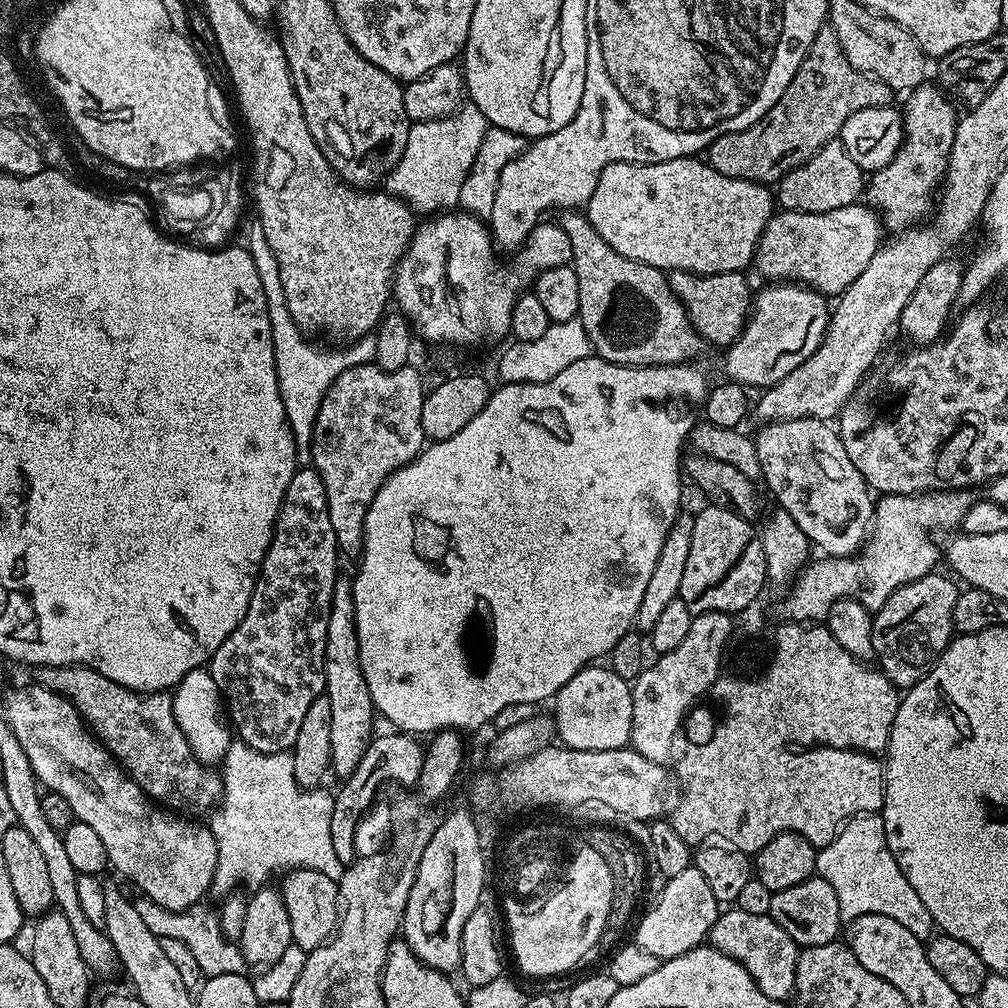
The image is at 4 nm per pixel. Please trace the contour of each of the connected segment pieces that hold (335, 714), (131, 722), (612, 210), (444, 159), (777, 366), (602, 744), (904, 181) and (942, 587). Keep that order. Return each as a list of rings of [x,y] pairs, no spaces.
[[[342,574],[336,578],[334,584],[324,655],[324,696],[330,702],[331,771],[335,775],[337,772],[337,777],[340,778],[354,774],[358,762],[362,762],[362,754],[366,754],[368,744],[374,735],[372,729],[374,709],[370,698],[370,686],[366,686],[366,674],[362,674],[360,658],[352,579]]]
[[[75,664],[66,666],[39,666],[35,669],[35,683],[48,688],[54,694],[66,698],[78,710],[93,736],[103,744],[106,751],[116,759],[142,791],[165,809],[188,816],[207,815],[221,800],[221,777],[194,755],[178,722],[174,718],[172,698],[168,692],[135,692],[118,682],[110,682],[106,674],[94,668]]]
[[[700,158],[654,164],[618,162],[602,170],[586,215],[602,242],[634,262],[662,268],[668,274],[744,272],[755,261],[762,230],[774,215],[774,192],[749,180],[726,178]]]
[[[470,102],[461,104],[453,116],[413,123],[408,130],[406,150],[402,150],[402,158],[386,177],[391,195],[405,201],[417,213],[440,214],[455,209],[460,203],[462,182],[472,172],[478,146],[482,146],[489,127],[482,110]]]
[[[772,282],[764,287],[768,288],[755,293],[742,334],[726,348],[729,362],[736,364],[735,379],[752,390],[769,388],[798,370],[824,341],[830,317],[830,304],[823,292],[795,282]]]
[[[589,666],[578,670],[578,674],[574,674],[574,678],[570,678],[570,682],[566,682],[566,686],[562,686],[562,690],[558,690],[554,697],[554,705],[556,704],[556,712],[554,711],[554,723],[556,726],[556,736],[559,743],[566,748],[574,750],[618,750],[619,748],[627,748],[630,744],[630,726],[634,722],[634,698],[632,697],[632,685],[627,680],[618,678],[618,674],[614,674],[611,666],[604,668],[596,668],[600,666]]]
[[[935,83],[919,84],[907,93],[905,100],[908,101],[902,107],[902,146],[885,168],[871,173],[866,184],[867,203],[876,209],[883,227],[887,231],[889,228],[889,233],[892,234],[899,234],[906,228],[919,225],[933,211],[934,197],[948,170],[958,119],[957,105]]]
[[[933,570],[894,590],[894,594],[890,594],[890,598],[886,598],[883,606],[873,615],[874,660],[897,690],[913,688],[935,666],[936,659],[954,639],[952,615],[961,589],[956,588],[957,581],[951,575],[939,576],[938,573]]]

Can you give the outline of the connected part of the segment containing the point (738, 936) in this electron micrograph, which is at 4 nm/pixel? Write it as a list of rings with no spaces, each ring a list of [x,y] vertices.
[[[729,907],[721,911],[714,922],[710,944],[734,962],[741,964],[758,986],[758,990],[766,994],[766,998],[784,1002],[791,997],[792,989],[796,987],[796,967],[800,953],[790,934],[786,934],[786,930],[782,930],[782,926],[778,926],[778,922],[774,922],[771,916],[746,914],[746,910]]]

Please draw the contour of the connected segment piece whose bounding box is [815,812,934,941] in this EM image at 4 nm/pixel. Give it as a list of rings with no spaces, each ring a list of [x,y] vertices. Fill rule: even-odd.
[[[862,812],[840,825],[836,837],[816,853],[815,875],[821,876],[834,889],[838,898],[841,921],[847,922],[862,914],[886,914],[914,934],[927,941],[933,935],[934,925],[930,910],[922,906],[922,898],[914,894],[914,886],[906,882],[906,874],[894,862],[890,846],[886,846],[886,826],[883,815]]]

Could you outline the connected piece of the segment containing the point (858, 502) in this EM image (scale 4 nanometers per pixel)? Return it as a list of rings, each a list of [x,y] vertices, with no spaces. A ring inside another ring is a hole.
[[[814,418],[768,422],[761,428],[754,436],[760,475],[780,503],[779,511],[790,514],[809,545],[821,548],[825,557],[855,556],[872,527],[874,496],[850,462],[839,431],[829,421]]]

